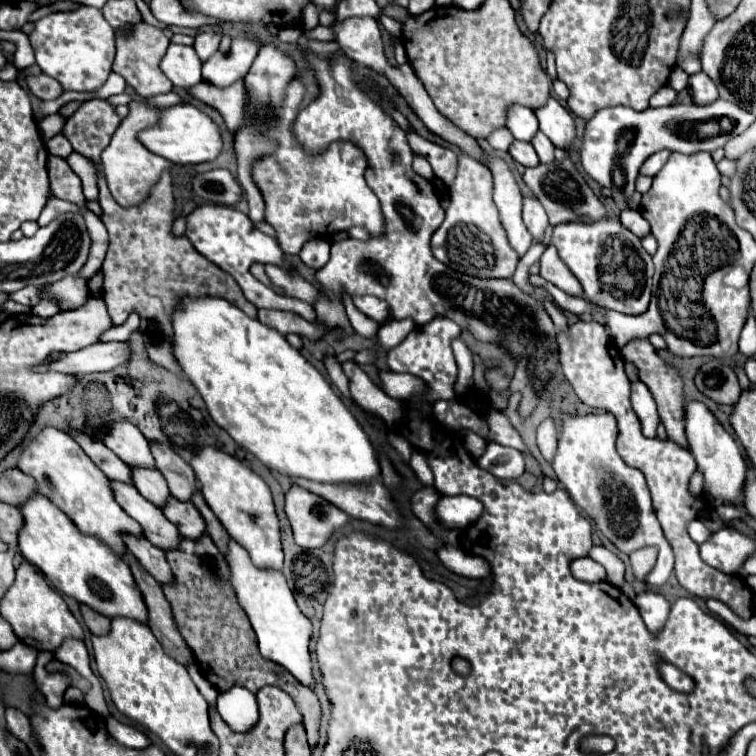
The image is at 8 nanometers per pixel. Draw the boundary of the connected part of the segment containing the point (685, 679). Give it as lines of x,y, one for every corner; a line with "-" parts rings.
660,661
658,663
658,673
660,677
676,691
682,691
682,693
688,693
695,687
695,682
685,673
680,671
676,667
672,667
670,663

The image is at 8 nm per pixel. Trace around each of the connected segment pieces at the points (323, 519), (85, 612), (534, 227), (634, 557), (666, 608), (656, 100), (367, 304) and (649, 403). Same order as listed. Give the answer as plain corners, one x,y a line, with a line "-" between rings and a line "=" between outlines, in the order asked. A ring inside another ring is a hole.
292,485
286,493
286,515
294,531
294,541
304,549
324,547
336,529
342,529
344,525
350,523
350,515
346,515
344,511
340,511
338,507
334,507
330,501
322,499
320,495
314,495
298,485
=
82,605
82,617
84,617
84,623
88,625
88,629
94,633
94,635
108,635
106,631
110,631
110,619
92,611
90,607
=
524,199
524,209
522,209
522,219
526,229
530,231
530,235
536,241
544,239
544,233
550,225
550,221
546,219
546,211
544,207
538,203
538,199
=
640,549
629,555
630,563
632,565
634,577
637,580
645,581
649,571
653,568
651,556
645,554
645,549
=
646,591
642,595
638,595
634,599
634,605
638,607
648,631
654,635
654,633
660,633
662,631
662,625
664,621
668,619
668,613
670,613
670,603
660,595
660,593
654,593
654,591
=
664,85
662,89
658,89
652,99
650,99
650,107
664,107
664,105
672,105
676,101
678,93
670,87
670,85
=
364,295
364,297
352,297
354,305
366,313
370,319
378,321
378,323
384,323
388,317
390,317
390,311
388,311
388,305
382,303
380,299
372,297
372,295
=
642,381
632,383
632,407
640,419
642,433
646,437
656,437
658,411
656,411
656,403
654,403
648,387

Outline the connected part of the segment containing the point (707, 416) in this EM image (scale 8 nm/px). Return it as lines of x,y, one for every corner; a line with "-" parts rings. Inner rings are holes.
686,401
684,403
684,421
686,421
686,437
690,445
690,453
694,455
698,469
704,473
704,493
712,499
712,505
738,503
742,501
742,485
746,481
746,461
734,441
734,437
720,425
714,413
702,401

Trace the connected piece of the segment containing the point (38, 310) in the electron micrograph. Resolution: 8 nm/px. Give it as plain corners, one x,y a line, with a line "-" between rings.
46,297
44,301
40,301
38,305
32,307
32,313
34,313
34,315
40,315
40,317
52,317
52,315
58,313
58,307

